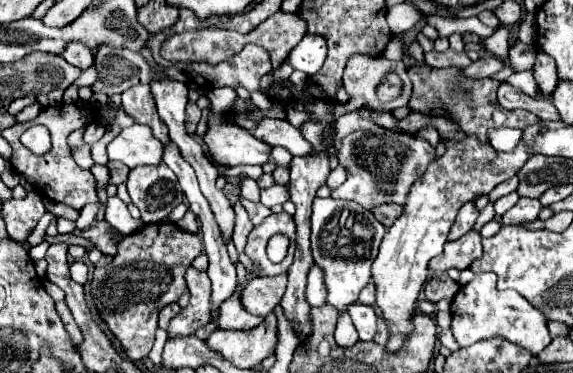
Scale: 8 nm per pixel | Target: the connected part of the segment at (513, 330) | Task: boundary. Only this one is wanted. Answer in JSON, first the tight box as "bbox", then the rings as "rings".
{"bbox":[450,272,552,356],"rings":[[[492,272],[476,274],[472,282],[462,286],[452,300],[450,310],[452,310],[452,332],[460,346],[470,346],[484,338],[498,336],[538,356],[552,342],[546,316],[538,308],[534,308],[524,296],[520,296],[516,290],[500,292],[496,288],[496,274]]]}

